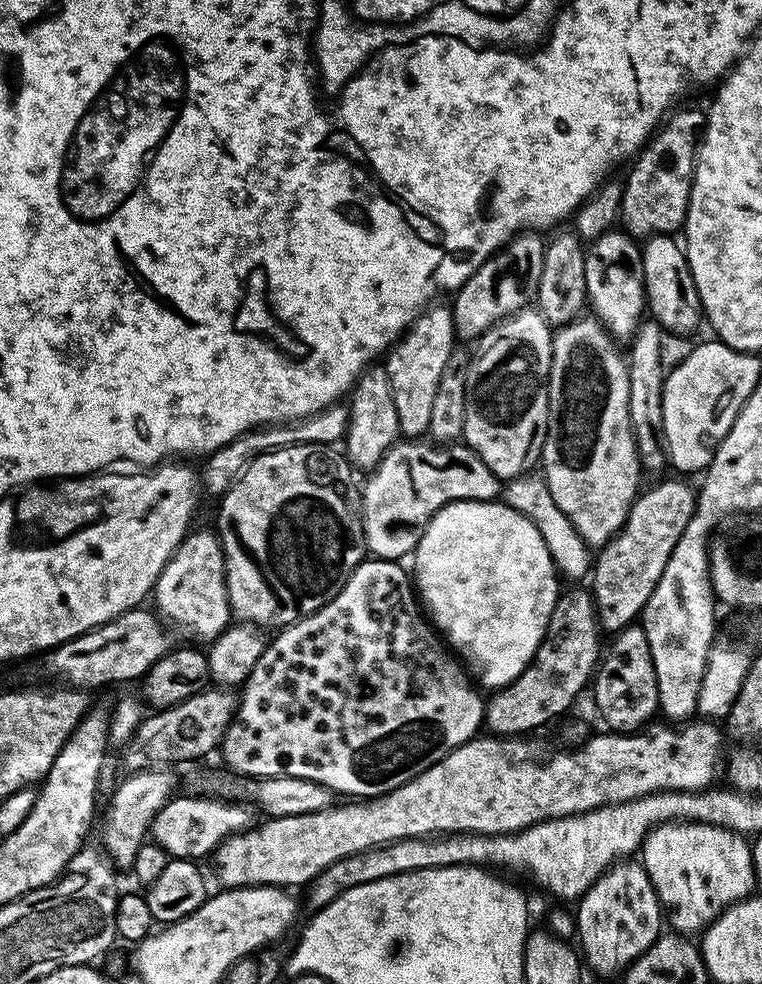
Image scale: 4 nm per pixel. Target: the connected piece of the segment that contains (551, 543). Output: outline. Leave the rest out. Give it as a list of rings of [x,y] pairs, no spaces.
[[[529,474],[520,477],[519,480],[507,481],[502,492],[503,503],[510,505],[514,510],[518,510],[526,518],[530,518],[530,522],[534,522],[538,534],[542,534],[542,538],[550,550],[552,561],[556,563],[557,573],[565,581],[567,581],[566,579],[572,580],[568,582],[583,581],[580,579],[583,576],[585,579],[593,567],[593,553],[578,534],[578,530],[574,530],[570,518],[566,518],[566,514],[562,514],[562,510],[558,510],[554,498],[550,498],[550,490],[544,485],[543,479],[536,477],[535,480],[534,477],[535,475]]]

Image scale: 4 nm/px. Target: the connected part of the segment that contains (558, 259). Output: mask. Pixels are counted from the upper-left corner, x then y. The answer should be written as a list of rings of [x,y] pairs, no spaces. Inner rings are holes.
[[[561,227],[559,230],[553,231],[551,236],[544,246],[542,278],[538,282],[534,304],[538,311],[544,315],[544,319],[548,321],[549,325],[553,329],[558,329],[563,328],[571,320],[577,319],[588,304],[586,262],[584,261],[586,248],[579,234],[571,227]]]

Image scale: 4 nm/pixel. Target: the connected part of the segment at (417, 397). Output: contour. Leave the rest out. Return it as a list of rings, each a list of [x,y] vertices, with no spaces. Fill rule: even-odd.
[[[432,306],[421,312],[407,332],[392,345],[386,356],[390,390],[393,392],[394,405],[398,412],[400,436],[404,438],[420,438],[427,433],[438,381],[442,378],[442,369],[446,367],[458,340],[451,307],[436,307]]]

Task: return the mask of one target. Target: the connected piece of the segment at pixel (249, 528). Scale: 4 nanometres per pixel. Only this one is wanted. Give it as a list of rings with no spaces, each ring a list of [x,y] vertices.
[[[294,444],[289,447],[281,446],[273,452],[264,452],[252,460],[245,468],[242,475],[234,481],[232,487],[224,493],[220,504],[220,517],[214,525],[215,531],[220,537],[220,545],[224,551],[224,573],[226,574],[226,590],[228,591],[228,606],[232,609],[233,617],[237,621],[259,626],[261,629],[279,630],[286,624],[293,624],[301,616],[308,616],[311,612],[317,612],[324,604],[329,604],[346,586],[350,574],[365,559],[364,530],[358,523],[358,512],[354,507],[354,500],[348,497],[348,483],[352,480],[353,469],[349,459],[339,447],[326,444]]]

